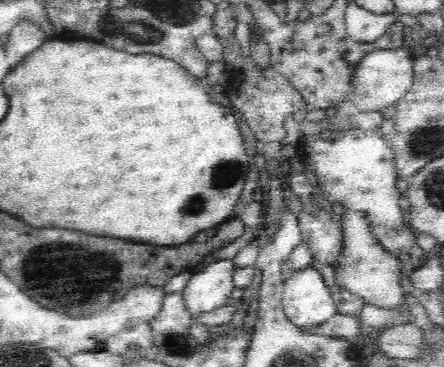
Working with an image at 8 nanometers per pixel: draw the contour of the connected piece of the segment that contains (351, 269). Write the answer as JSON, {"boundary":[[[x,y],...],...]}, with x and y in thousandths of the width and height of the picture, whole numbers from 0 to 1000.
{"boundary":[[[777,569],[764,578],[770,586],[775,676],[768,706],[750,725],[755,771],[813,807],[824,828],[872,842],[914,842],[914,793],[901,777],[903,730],[896,703],[876,692],[842,649],[818,578]]]}

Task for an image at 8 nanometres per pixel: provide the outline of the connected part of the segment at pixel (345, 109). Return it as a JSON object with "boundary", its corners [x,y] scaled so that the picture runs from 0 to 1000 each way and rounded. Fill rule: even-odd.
{"boundary":[[[914,120],[905,131],[847,134],[820,150],[797,193],[795,248],[757,286],[755,316],[730,327],[730,346],[750,346],[748,327],[797,316],[811,305],[854,305],[865,294],[890,289],[930,229],[932,150],[926,139],[928,128]]]}

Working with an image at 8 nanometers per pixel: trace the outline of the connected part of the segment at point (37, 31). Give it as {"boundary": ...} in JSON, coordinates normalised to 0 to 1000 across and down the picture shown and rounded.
{"boundary":[[[50,54],[45,65],[32,71],[20,95],[9,131],[14,166],[25,180],[34,180],[104,114],[104,93],[77,60],[63,54]]]}

